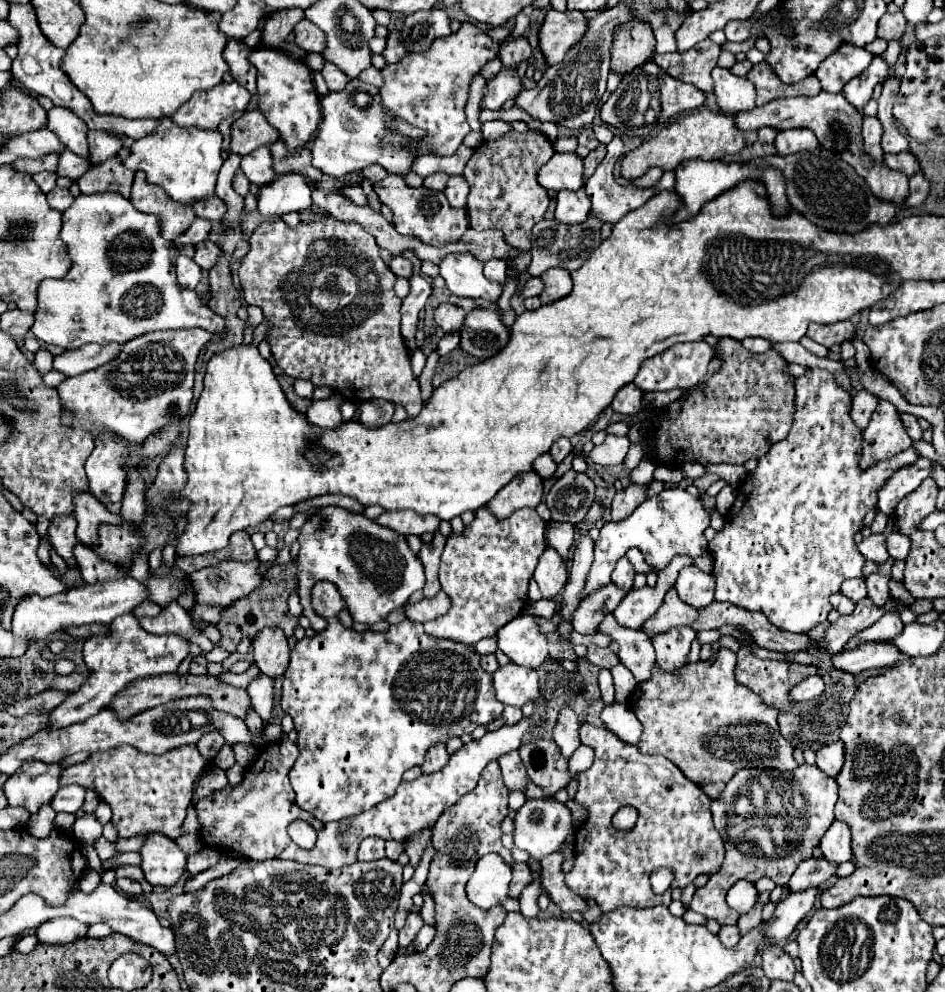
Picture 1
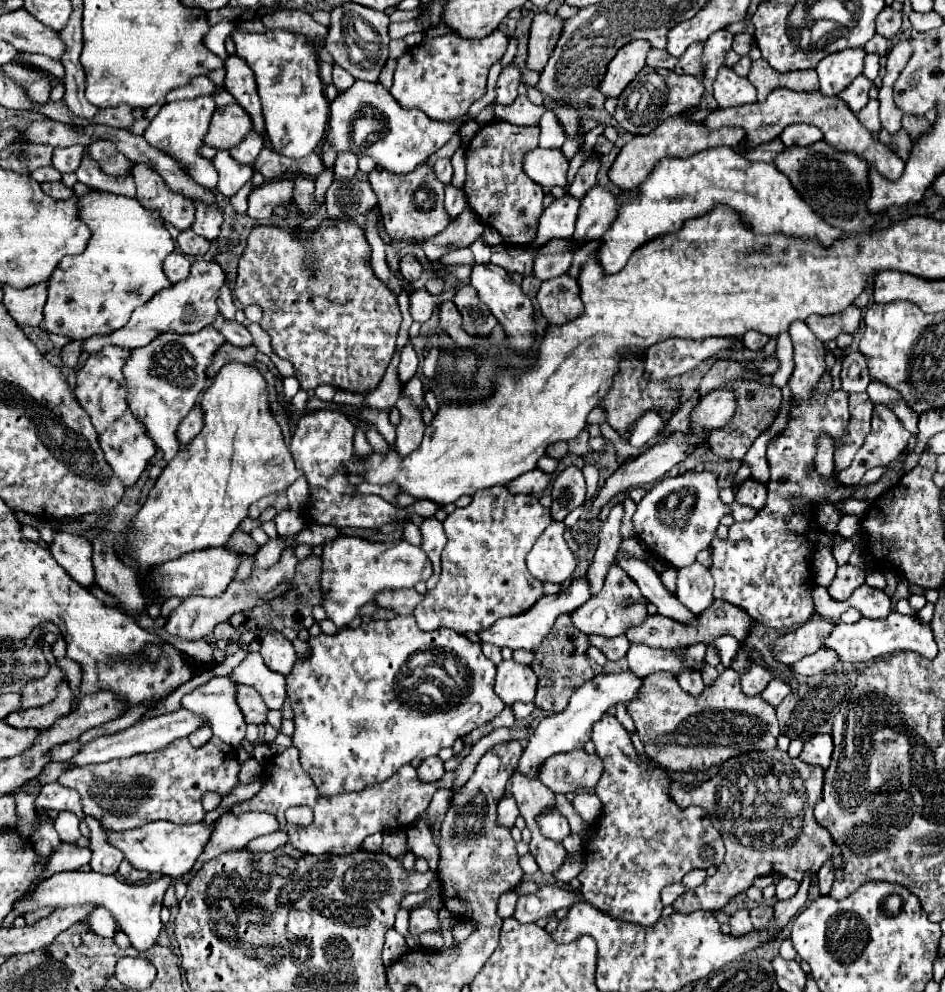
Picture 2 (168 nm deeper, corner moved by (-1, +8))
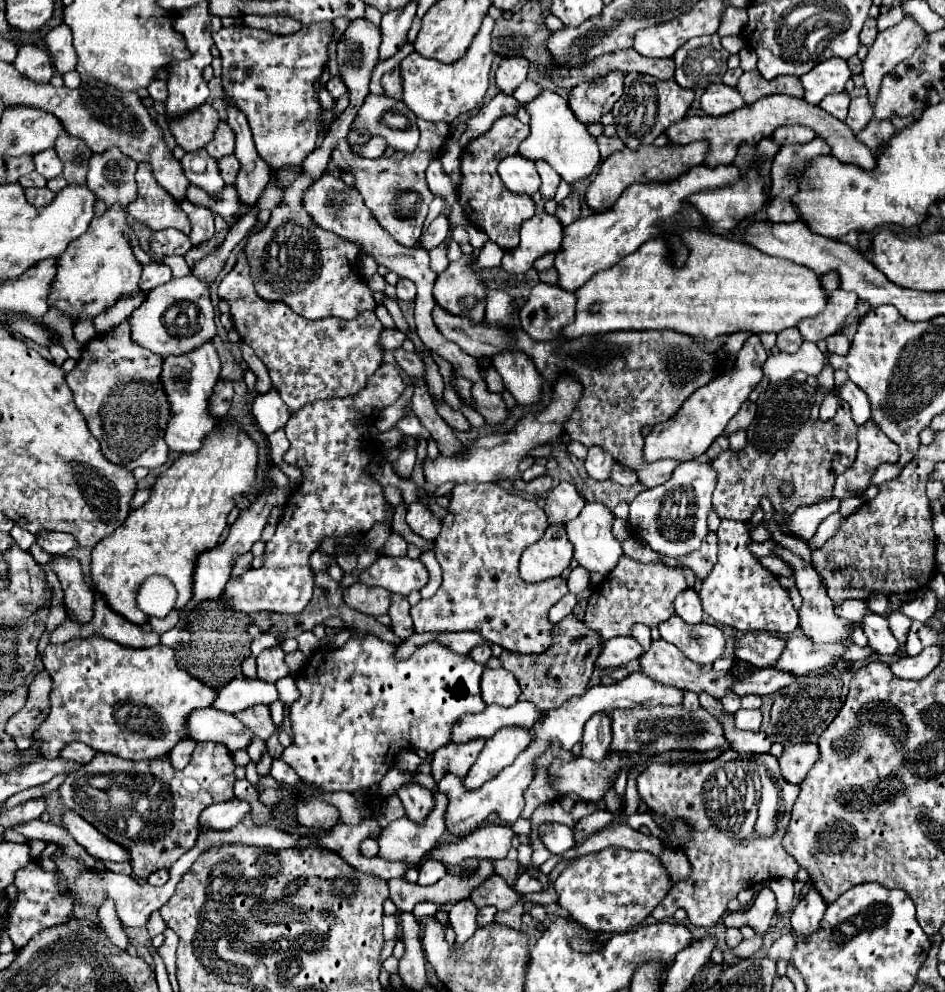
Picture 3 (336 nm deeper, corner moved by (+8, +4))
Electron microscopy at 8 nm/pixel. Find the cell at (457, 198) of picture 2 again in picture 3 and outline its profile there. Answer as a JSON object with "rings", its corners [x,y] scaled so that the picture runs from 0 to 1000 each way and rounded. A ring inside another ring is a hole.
{"rings":[[[467,216],[454,226],[452,234],[446,238],[446,248],[450,252],[458,252],[473,240],[473,236],[475,236],[475,224],[473,224],[473,218]]]}

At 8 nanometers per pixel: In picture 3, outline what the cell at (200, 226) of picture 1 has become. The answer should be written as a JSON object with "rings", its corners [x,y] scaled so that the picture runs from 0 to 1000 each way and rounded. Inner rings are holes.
{"rings":[[[200,202],[189,204],[189,208],[198,214],[198,218],[200,218],[200,222],[202,222],[200,242],[202,242],[206,248],[213,246],[213,244],[219,244],[219,242],[225,238],[225,234],[228,234],[228,228],[225,228],[228,216],[225,216],[221,210],[202,206]]]}

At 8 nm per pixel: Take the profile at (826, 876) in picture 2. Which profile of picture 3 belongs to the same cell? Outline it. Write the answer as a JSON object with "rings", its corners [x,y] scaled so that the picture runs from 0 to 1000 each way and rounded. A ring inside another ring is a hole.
{"rings":[[[858,895],[852,901],[852,905],[837,919],[839,942],[843,946],[856,946],[856,942],[867,938],[867,929],[869,929],[873,917],[875,917],[873,907],[869,905],[869,901],[862,895]]]}

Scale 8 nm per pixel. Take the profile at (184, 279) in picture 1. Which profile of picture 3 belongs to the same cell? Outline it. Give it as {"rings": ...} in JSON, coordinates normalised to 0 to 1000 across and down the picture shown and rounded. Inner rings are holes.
{"rings":[[[158,264],[151,266],[151,276],[149,276],[149,294],[158,294],[183,280],[181,270],[170,264]]]}

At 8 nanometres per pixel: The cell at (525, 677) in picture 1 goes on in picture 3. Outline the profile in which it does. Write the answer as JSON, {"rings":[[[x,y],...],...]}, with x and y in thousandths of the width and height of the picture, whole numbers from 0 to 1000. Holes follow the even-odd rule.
{"rings":[[[534,673],[526,675],[511,675],[509,681],[509,704],[513,710],[528,710],[528,712],[543,712],[549,706],[549,690],[541,677]]]}

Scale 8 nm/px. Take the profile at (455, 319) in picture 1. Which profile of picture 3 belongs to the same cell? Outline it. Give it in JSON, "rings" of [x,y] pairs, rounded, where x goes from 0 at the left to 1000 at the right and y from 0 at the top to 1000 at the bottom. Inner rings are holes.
{"rings":[[[467,308],[458,310],[458,325],[473,343],[481,345],[488,353],[503,361],[520,361],[534,353],[551,353],[564,361],[568,373],[581,387],[589,385],[594,379],[611,383],[617,389],[617,397],[606,417],[598,423],[598,438],[621,452],[636,450],[651,462],[651,466],[670,472],[676,486],[685,492],[706,486],[719,466],[706,462],[685,468],[680,462],[680,429],[693,429],[712,421],[729,397],[752,385],[763,375],[763,365],[778,361],[765,353],[748,355],[735,341],[714,337],[714,333],[655,333],[649,337],[568,345],[551,331],[541,335],[530,333],[530,329],[513,329],[513,323],[501,325],[496,321],[475,317]]]}

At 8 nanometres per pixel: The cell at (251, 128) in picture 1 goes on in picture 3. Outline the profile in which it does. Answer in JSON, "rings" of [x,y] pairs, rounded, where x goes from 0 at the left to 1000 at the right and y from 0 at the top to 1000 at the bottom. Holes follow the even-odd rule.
{"rings":[[[215,105],[211,111],[204,111],[204,115],[179,119],[177,125],[185,139],[185,145],[196,153],[206,153],[211,149],[217,149],[217,145],[225,139],[232,117],[223,105]]]}

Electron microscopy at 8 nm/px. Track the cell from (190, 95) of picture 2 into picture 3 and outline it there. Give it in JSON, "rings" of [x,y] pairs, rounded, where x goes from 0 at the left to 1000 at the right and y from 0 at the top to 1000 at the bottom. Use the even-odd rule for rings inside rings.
{"rings":[[[164,81],[164,83],[160,83],[156,91],[158,91],[158,95],[160,95],[162,101],[170,101],[170,103],[177,101],[177,85],[175,85],[175,81]]]}

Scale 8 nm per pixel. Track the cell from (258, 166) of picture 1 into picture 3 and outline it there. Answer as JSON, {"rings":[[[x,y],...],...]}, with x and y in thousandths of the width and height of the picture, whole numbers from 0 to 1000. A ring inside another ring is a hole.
{"rings":[[[232,123],[230,125],[230,135],[225,137],[223,143],[219,143],[217,151],[225,159],[236,159],[236,157],[247,155],[247,151],[249,151],[249,135],[240,127],[240,123]]]}

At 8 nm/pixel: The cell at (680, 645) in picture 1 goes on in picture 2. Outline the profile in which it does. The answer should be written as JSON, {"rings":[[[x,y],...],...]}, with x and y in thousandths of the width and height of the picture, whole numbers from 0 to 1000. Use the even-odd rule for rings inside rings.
{"rings":[[[722,675],[722,679],[717,679],[717,688],[720,692],[730,698],[730,700],[741,700],[745,696],[745,688],[739,675]]]}

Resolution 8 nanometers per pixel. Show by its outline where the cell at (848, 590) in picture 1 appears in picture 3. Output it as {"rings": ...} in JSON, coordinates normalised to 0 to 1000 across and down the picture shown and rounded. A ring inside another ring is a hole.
{"rings":[[[820,550],[818,552],[818,560],[826,563],[829,567],[833,567],[839,575],[839,581],[841,581],[841,591],[846,593],[848,597],[848,603],[850,603],[850,611],[846,613],[846,633],[850,635],[850,639],[858,645],[858,647],[865,647],[865,649],[875,649],[875,647],[890,647],[890,645],[901,645],[901,635],[903,633],[911,633],[911,627],[901,627],[901,625],[894,625],[894,623],[888,623],[881,615],[881,607],[879,603],[875,601],[873,597],[873,591],[871,591],[871,585],[869,581],[858,573],[856,567],[852,567],[850,563],[846,563],[841,556],[829,552],[829,550]]]}

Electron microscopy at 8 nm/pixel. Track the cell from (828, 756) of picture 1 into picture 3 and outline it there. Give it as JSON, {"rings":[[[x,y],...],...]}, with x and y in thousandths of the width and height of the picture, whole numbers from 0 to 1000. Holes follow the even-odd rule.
{"rings":[[[833,750],[829,754],[829,760],[824,762],[826,782],[835,790],[846,790],[858,776],[858,772],[865,768],[865,764],[867,764],[865,750]]]}

